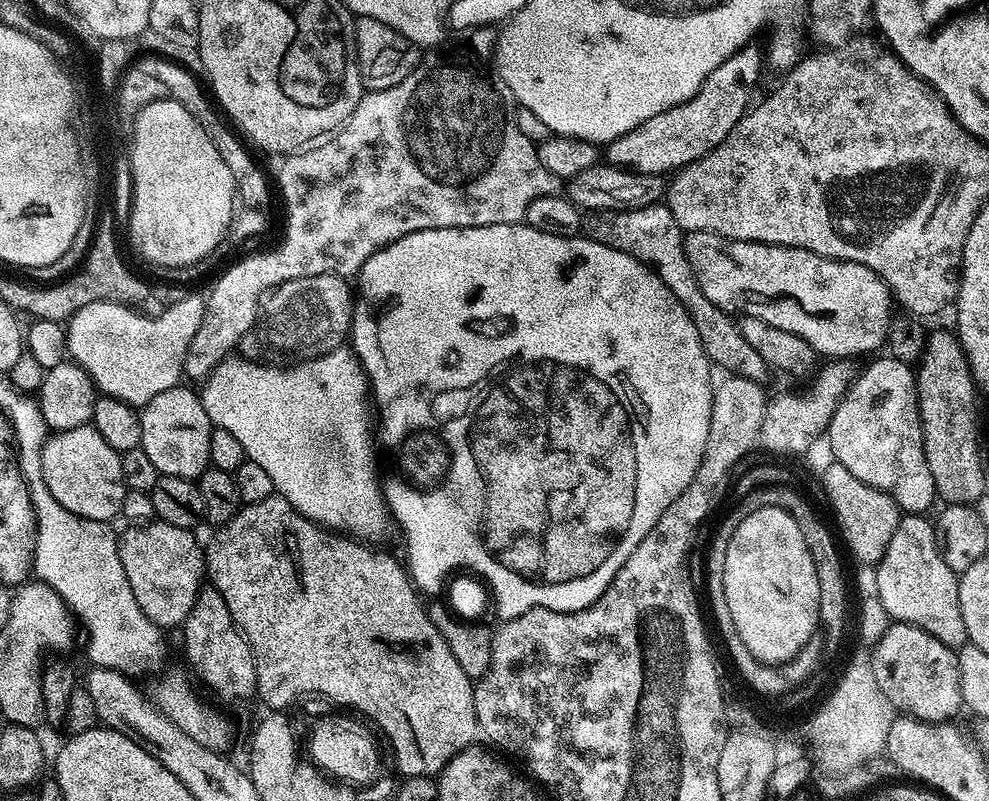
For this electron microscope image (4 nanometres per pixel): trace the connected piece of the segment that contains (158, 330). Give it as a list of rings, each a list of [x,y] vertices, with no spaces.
[[[192,292],[172,303],[160,316],[144,316],[137,309],[125,304],[102,302],[90,303],[76,311],[66,324],[66,347],[73,363],[91,378],[97,391],[105,397],[118,399],[135,408],[143,407],[157,394],[175,388],[183,379],[186,351],[198,332],[205,316],[207,299]]]

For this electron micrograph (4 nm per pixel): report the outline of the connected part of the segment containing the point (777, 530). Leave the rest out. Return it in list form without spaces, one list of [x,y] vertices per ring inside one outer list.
[[[763,508],[746,514],[726,546],[725,592],[735,625],[749,650],[768,665],[781,664],[798,654],[817,635],[820,623],[820,583],[804,532],[781,508]]]

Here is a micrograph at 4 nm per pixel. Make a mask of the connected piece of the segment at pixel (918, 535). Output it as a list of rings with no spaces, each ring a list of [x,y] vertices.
[[[904,514],[898,522],[898,530],[894,530],[894,538],[890,538],[890,546],[886,546],[886,554],[875,565],[876,588],[875,595],[879,596],[883,606],[889,612],[893,621],[902,624],[913,624],[926,630],[934,638],[945,644],[947,648],[959,650],[968,643],[966,622],[962,622],[962,606],[958,602],[958,573],[946,566],[946,558],[940,553],[938,528],[935,523],[928,521],[924,514]]]

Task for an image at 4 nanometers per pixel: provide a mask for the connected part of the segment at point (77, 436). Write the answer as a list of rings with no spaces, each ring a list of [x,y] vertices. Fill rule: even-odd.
[[[91,423],[49,435],[42,450],[42,478],[46,486],[50,486],[50,494],[54,494],[66,510],[82,518],[112,522],[115,516],[121,515],[126,489],[120,453]]]

